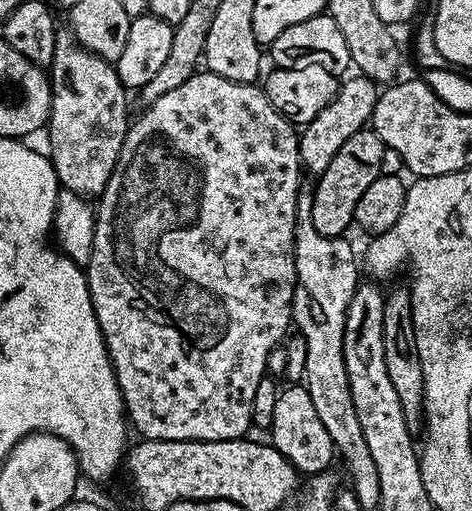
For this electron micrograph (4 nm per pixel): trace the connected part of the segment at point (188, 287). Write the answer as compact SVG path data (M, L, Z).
M203 69L195 72L184 84L172 88L172 92L164 92L160 100L149 103L139 118L131 121L124 144L120 148L120 156L116 160L116 168L104 188L104 192L97 199L96 213L94 215L94 239L92 240L92 256L85 263L86 283L92 296L92 304L96 312L96 320L102 329L102 335L106 341L106 350L110 354L110 363L114 365L114 375L118 381L118 387L122 393L122 402L126 405L126 417L129 425L139 430L143 439L152 440L232 440L241 438L251 429L250 413L252 412L252 400L256 393L257 384L263 375L267 373L266 361L269 353L276 349L287 337L286 329L291 329L292 315L294 313L294 285L296 284L296 260L294 259L294 221L296 220L296 198L300 185L300 163L298 161L298 136L299 131L295 123L289 122L281 112L268 100L265 89L261 85L249 82L233 82L224 80L224 76L216 76L211 70Z

